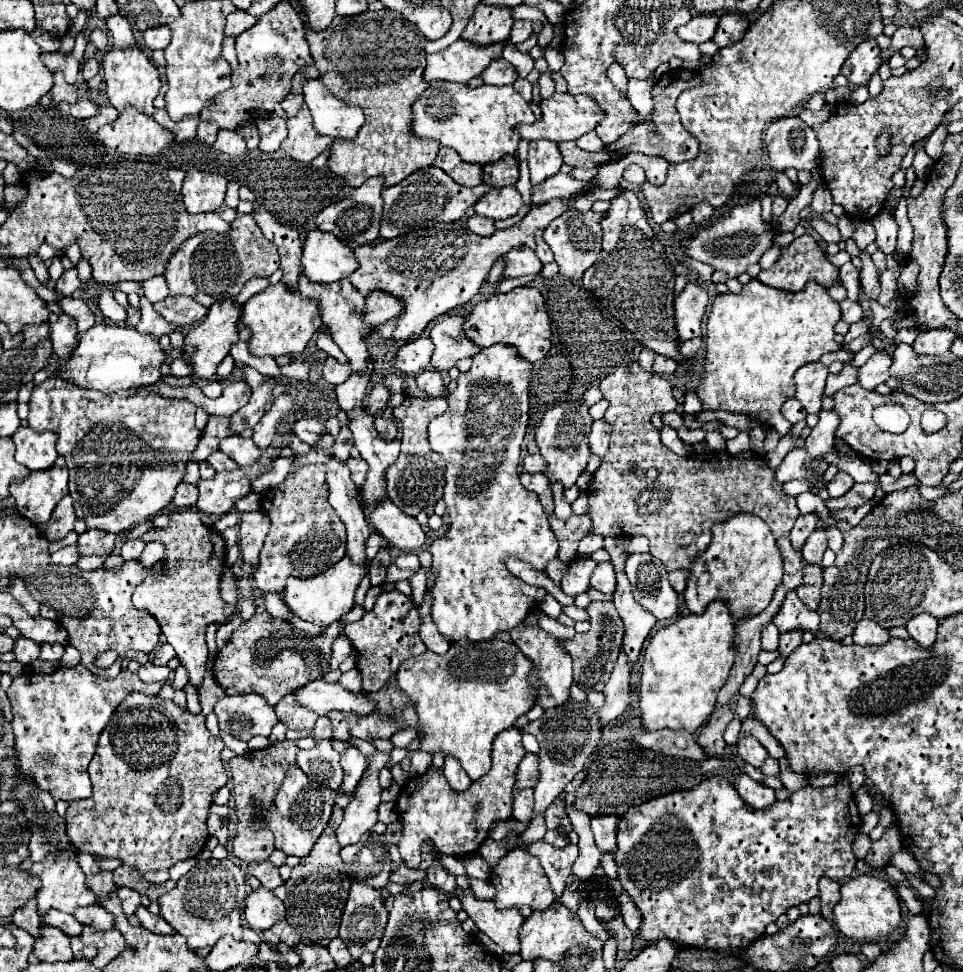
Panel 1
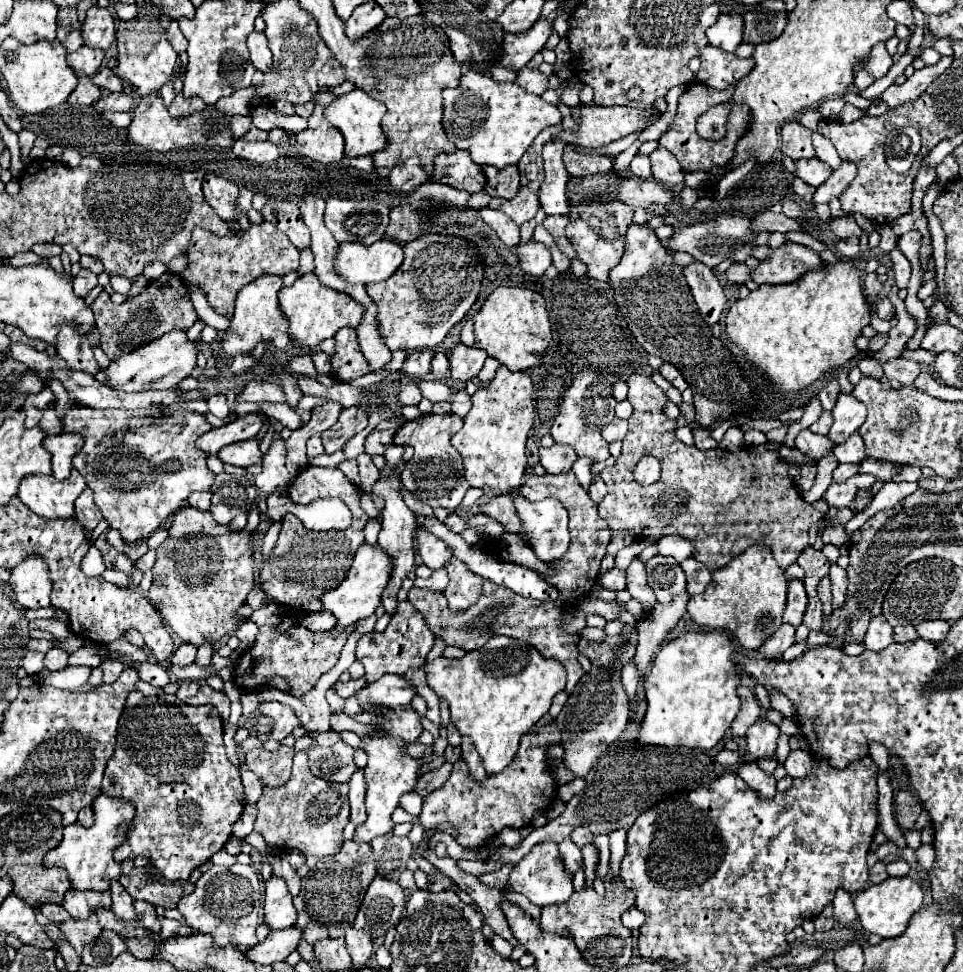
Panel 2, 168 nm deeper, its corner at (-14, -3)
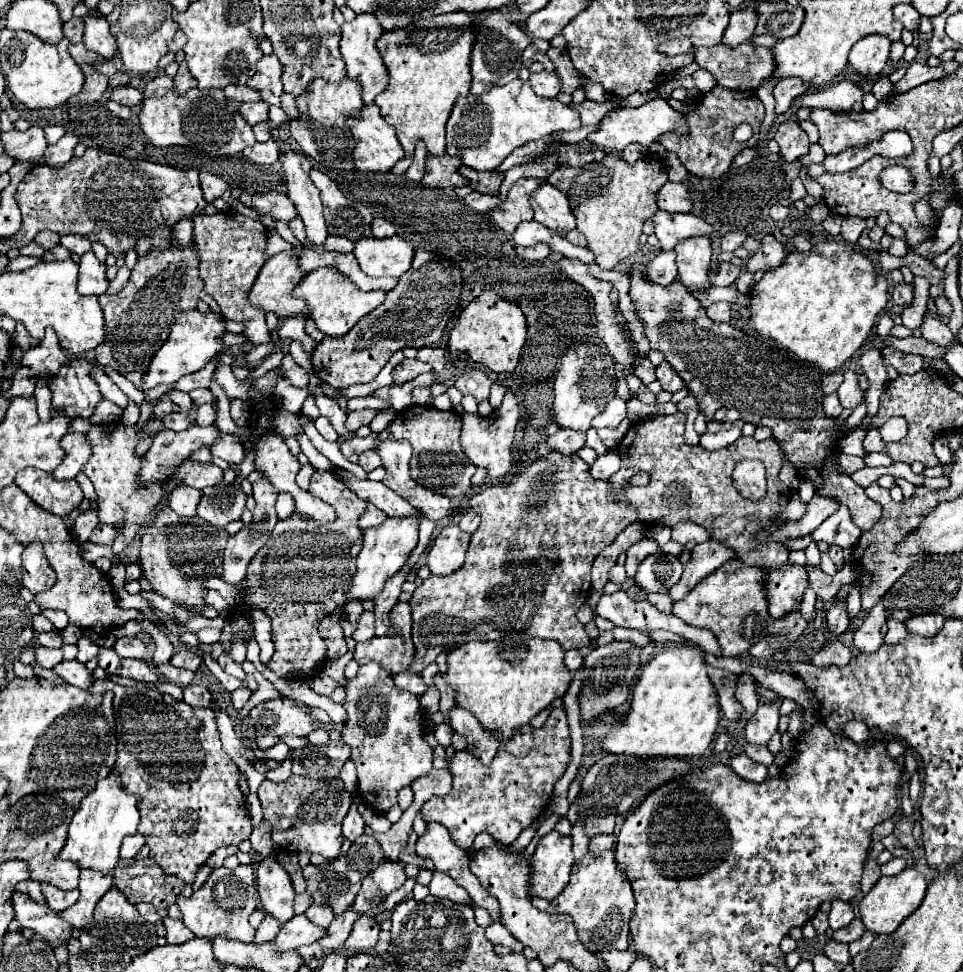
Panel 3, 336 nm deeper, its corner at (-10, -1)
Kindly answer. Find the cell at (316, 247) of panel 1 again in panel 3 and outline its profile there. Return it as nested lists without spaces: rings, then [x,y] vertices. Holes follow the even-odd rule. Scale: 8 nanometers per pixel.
[[[399,236],[391,238],[361,238],[355,242],[353,254],[361,272],[367,276],[399,278],[411,264],[413,248]]]

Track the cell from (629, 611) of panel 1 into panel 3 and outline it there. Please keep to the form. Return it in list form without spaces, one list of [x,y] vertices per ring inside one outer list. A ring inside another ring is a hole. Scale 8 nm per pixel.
[[[647,538],[639,540],[637,544],[633,544],[633,546],[625,552],[625,554],[627,554],[627,560],[625,560],[627,578],[635,578],[639,564],[641,564],[649,554],[657,552],[657,548],[659,548],[659,546],[657,546],[653,540],[647,540]]]

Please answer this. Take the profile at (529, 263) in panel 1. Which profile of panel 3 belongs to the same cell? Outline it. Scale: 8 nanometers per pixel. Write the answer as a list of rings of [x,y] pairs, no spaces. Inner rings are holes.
[[[535,244],[535,246],[529,246],[529,248],[517,246],[515,252],[517,252],[517,256],[519,256],[521,260],[525,260],[525,262],[541,262],[541,260],[549,254],[549,248],[547,248],[545,244]]]

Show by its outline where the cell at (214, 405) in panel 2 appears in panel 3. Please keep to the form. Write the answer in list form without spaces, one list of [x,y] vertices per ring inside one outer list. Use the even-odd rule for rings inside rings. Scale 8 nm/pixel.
[[[203,404],[197,408],[197,416],[195,416],[195,424],[199,426],[207,426],[215,422],[215,408],[213,404]]]

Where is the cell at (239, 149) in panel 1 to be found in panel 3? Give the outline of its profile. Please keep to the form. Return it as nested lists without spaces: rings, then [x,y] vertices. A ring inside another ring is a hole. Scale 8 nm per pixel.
[[[269,140],[269,142],[255,142],[251,148],[243,150],[243,156],[255,164],[261,164],[261,166],[269,166],[269,164],[275,164],[279,160],[279,146],[275,140]]]

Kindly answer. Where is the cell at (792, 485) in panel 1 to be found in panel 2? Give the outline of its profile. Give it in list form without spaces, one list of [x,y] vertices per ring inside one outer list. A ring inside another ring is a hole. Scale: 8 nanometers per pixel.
[[[839,464],[837,470],[833,472],[833,480],[845,480],[851,478],[859,472],[859,464]]]

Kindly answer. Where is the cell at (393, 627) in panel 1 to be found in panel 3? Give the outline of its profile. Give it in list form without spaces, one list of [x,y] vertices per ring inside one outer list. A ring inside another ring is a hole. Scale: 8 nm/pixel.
[[[397,602],[391,610],[391,626],[385,636],[357,642],[353,652],[353,660],[359,664],[377,662],[391,674],[407,670],[413,658],[415,646],[411,640],[411,608],[405,602]]]

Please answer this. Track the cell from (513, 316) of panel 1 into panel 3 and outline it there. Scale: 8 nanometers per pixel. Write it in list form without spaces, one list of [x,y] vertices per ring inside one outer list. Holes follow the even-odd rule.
[[[493,290],[479,294],[459,316],[457,324],[449,334],[449,352],[451,360],[459,362],[461,358],[469,358],[487,366],[493,372],[513,372],[521,352],[527,342],[527,320],[521,306],[513,300],[505,300],[497,296]]]

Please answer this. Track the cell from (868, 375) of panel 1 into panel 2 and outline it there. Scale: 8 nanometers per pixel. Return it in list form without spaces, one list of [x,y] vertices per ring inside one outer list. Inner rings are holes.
[[[893,358],[893,360],[889,360],[889,362],[883,366],[883,370],[885,370],[885,378],[887,378],[887,380],[897,380],[897,382],[901,382],[903,386],[909,386],[909,384],[913,384],[913,380],[919,376],[921,366],[919,366],[917,362],[913,362],[913,360]]]

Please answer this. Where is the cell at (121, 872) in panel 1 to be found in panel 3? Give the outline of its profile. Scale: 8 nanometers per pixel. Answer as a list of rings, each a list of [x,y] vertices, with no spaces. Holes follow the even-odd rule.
[[[123,860],[113,876],[115,876],[115,886],[127,896],[127,900],[131,904],[139,904],[139,902],[149,902],[155,908],[167,908],[171,904],[175,904],[181,888],[185,888],[185,882],[181,882],[179,878],[167,878],[161,874],[157,878],[153,876],[131,876],[127,866],[137,864],[137,860]]]

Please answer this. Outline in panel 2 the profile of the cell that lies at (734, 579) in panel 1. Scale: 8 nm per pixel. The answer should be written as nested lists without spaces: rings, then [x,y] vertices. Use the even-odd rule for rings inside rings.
[[[753,544],[741,556],[733,558],[727,566],[713,572],[711,584],[703,594],[691,596],[687,602],[687,614],[699,626],[713,630],[725,630],[735,634],[735,640],[745,650],[757,650],[775,628],[781,626],[781,614],[785,608],[787,580],[769,548]]]

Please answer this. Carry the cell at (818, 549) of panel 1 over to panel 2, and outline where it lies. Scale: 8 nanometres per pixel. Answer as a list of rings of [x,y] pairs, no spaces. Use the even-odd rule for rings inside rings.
[[[831,564],[829,578],[833,584],[833,608],[841,608],[841,604],[845,604],[845,596],[847,596],[847,584],[849,584],[847,574],[837,564]]]

